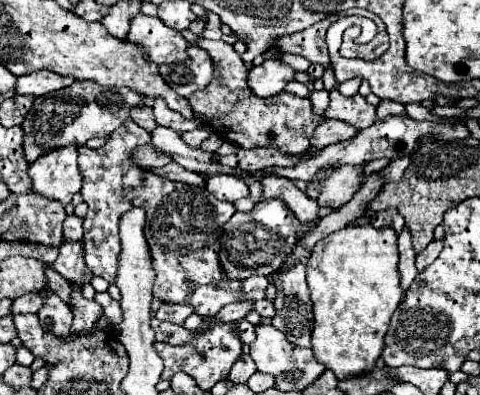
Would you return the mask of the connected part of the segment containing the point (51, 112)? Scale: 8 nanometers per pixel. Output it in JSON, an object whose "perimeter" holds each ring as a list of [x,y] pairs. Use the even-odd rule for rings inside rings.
{"perimeter":[[[75,81],[71,87],[53,91],[49,95],[35,97],[31,111],[27,113],[23,129],[23,149],[29,165],[53,149],[65,145],[85,145],[93,137],[105,137],[129,119],[131,107],[137,107],[145,101],[139,93],[129,91],[127,87],[105,89],[93,81]]]}

